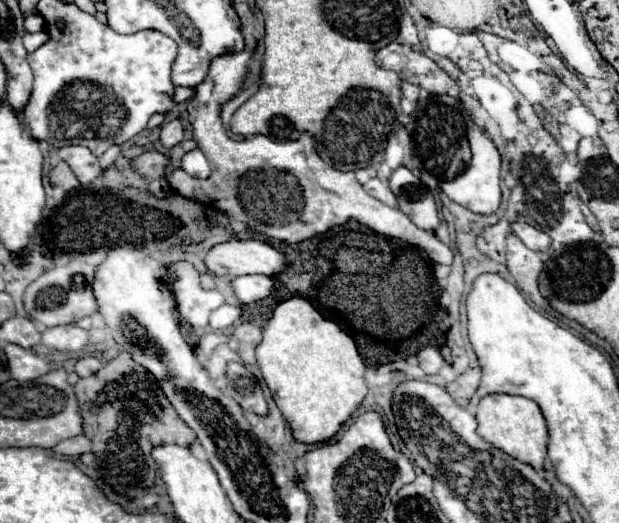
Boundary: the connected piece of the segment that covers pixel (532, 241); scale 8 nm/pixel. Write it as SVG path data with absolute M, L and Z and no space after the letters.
M516 221L516 223L512 223L510 227L512 227L512 233L514 233L528 249L532 249L532 251L548 251L548 247L550 247L550 237L548 237L544 231L536 229L536 227L528 225L528 223L522 223L522 221Z

